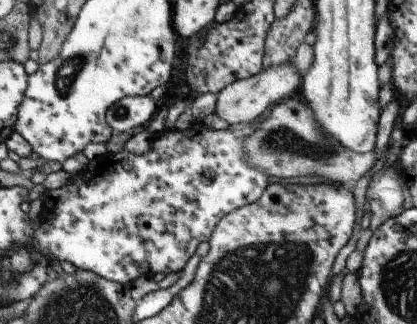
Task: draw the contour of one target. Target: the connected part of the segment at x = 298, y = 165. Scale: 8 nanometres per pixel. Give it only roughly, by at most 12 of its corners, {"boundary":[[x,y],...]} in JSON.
{"boundary":[[291,96],[244,139],[267,177],[354,184],[376,160],[317,127]]}

